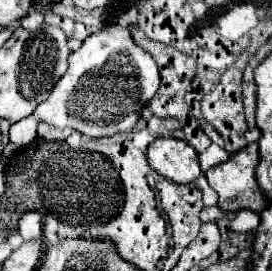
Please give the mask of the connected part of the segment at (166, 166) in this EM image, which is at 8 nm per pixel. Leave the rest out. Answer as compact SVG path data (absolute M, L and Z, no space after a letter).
M155 138L147 150L147 158L155 172L177 184L191 184L201 174L199 156L185 140Z

